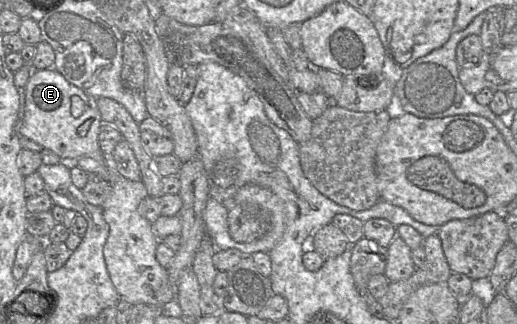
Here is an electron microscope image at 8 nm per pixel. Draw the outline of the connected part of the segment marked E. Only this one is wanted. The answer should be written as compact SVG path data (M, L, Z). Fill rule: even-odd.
M54 67L33 70L26 86L24 114L18 117L18 133L49 149L61 158L61 162L73 163L80 157L90 157L111 166L111 157L104 156L98 143L102 123L101 114L95 102L84 90L71 84ZM86 120L93 122L86 135L80 136L78 127Z

